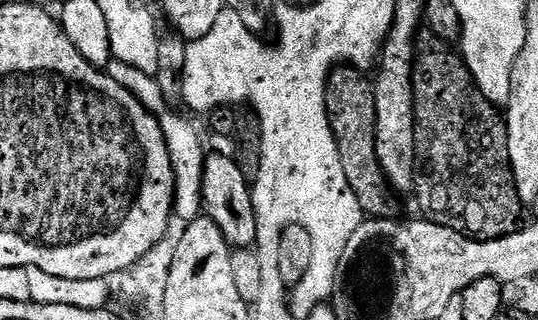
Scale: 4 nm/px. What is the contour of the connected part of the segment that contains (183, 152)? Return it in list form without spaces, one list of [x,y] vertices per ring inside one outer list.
[[[112,59],[111,64],[105,70],[109,77],[113,77],[113,81],[117,81],[117,85],[129,89],[129,93],[133,93],[133,97],[137,97],[137,101],[141,101],[141,105],[145,105],[149,114],[159,120],[175,174],[177,215],[182,220],[192,223],[194,219],[200,218],[203,211],[203,161],[205,150],[203,151],[203,143],[199,140],[198,129],[189,120],[182,119],[175,112],[176,108],[168,103],[167,98],[161,93],[155,76],[141,73],[141,69],[133,69],[133,65],[125,65],[125,61],[117,61],[116,59]]]

